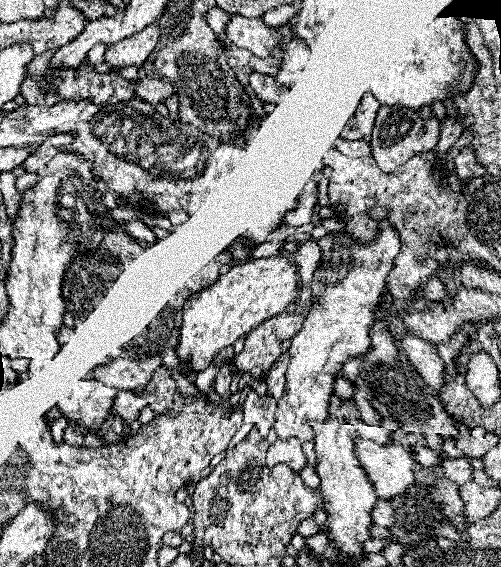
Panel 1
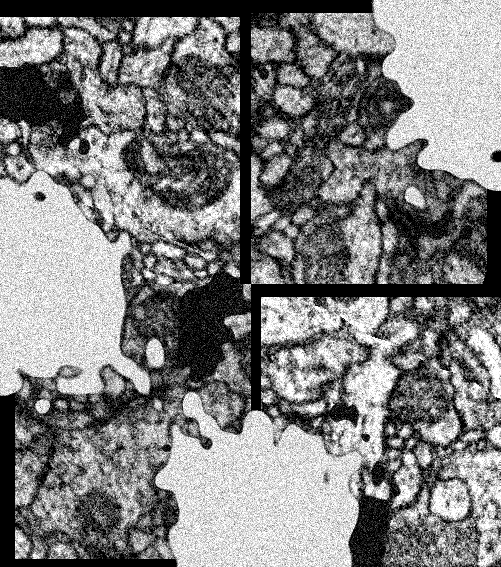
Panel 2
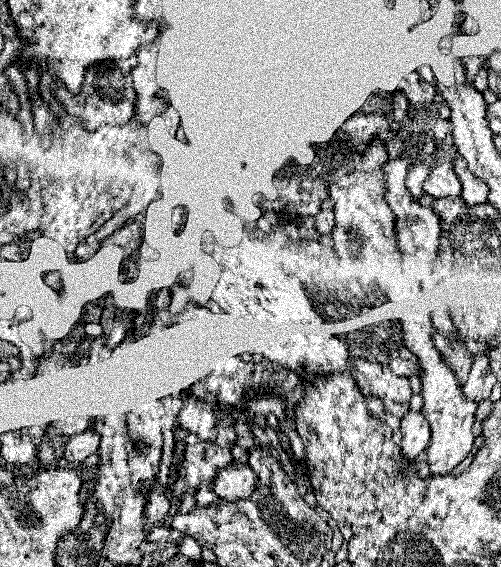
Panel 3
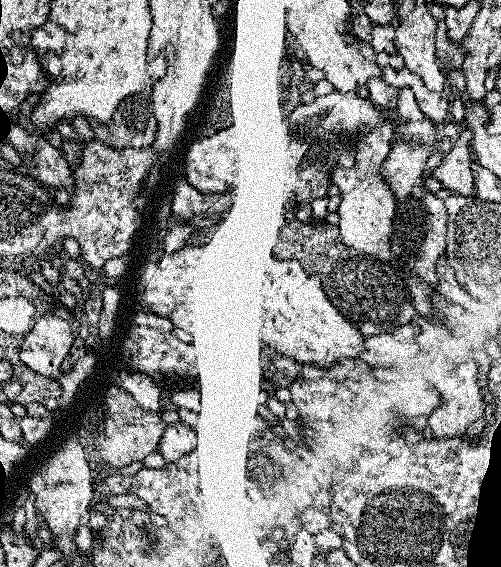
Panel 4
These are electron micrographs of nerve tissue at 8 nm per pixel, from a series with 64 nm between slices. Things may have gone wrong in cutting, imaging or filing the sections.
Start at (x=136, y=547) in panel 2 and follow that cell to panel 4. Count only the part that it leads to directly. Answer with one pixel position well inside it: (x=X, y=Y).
(x=326, y=540)

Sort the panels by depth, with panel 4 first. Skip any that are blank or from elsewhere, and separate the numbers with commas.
4, 3, 1, 2

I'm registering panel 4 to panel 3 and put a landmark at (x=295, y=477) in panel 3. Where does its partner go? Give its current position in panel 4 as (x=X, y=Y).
(x=282, y=432)

